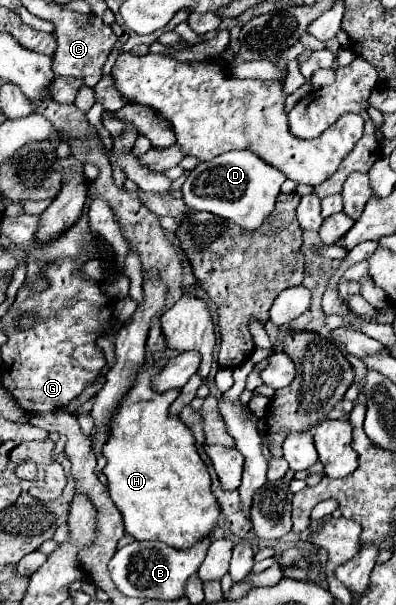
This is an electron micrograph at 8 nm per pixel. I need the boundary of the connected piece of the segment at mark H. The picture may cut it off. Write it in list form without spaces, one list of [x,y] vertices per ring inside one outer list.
[[[145,364],[123,398],[119,418],[111,426],[111,438],[103,446],[107,458],[103,474],[107,476],[109,496],[123,514],[125,534],[187,550],[213,534],[221,508],[211,492],[211,478],[197,454],[193,434],[179,416],[169,416],[169,406],[179,392],[159,394],[151,388],[149,378],[157,372],[157,366]]]

